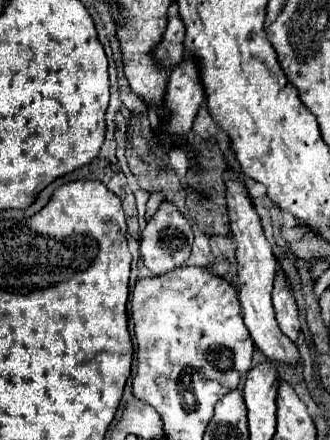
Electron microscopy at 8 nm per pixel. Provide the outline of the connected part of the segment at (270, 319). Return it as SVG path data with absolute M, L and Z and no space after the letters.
M229 173L225 177L225 185L227 185L227 207L229 207L229 219L231 219L231 231L237 239L237 277L239 277L239 301L241 301L241 309L243 309L243 319L245 325L251 333L251 339L255 341L257 349L271 361L295 367L299 365L299 349L293 341L289 341L277 321L275 321L275 313L273 313L273 303L271 303L271 291L273 291L273 279L275 279L275 267L277 267L277 259L273 255L273 249L269 245L269 241L265 239L265 231L261 227L259 215L255 213L251 199L245 191L245 185L241 179L237 179L233 173Z

